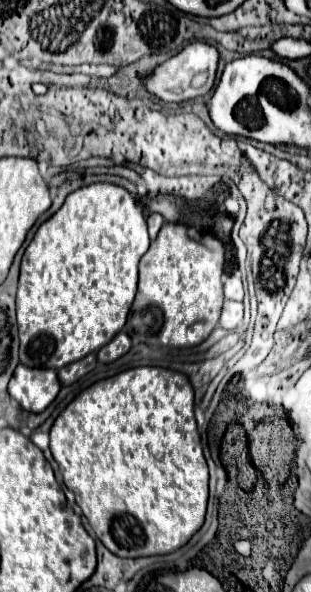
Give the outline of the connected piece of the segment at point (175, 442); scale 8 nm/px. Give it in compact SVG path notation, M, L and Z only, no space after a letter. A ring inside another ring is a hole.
M134 367L134 369L122 371L114 377L94 383L92 387L82 391L54 421L50 429L50 451L64 477L64 485L76 495L76 505L82 509L96 537L106 545L108 551L112 551L118 557L150 557L150 555L172 553L180 549L182 545L186 545L188 539L204 523L206 505L208 505L208 465L202 455L200 435L196 429L196 419L194 419L194 391L192 391L188 377L178 371L170 371L162 367Z

